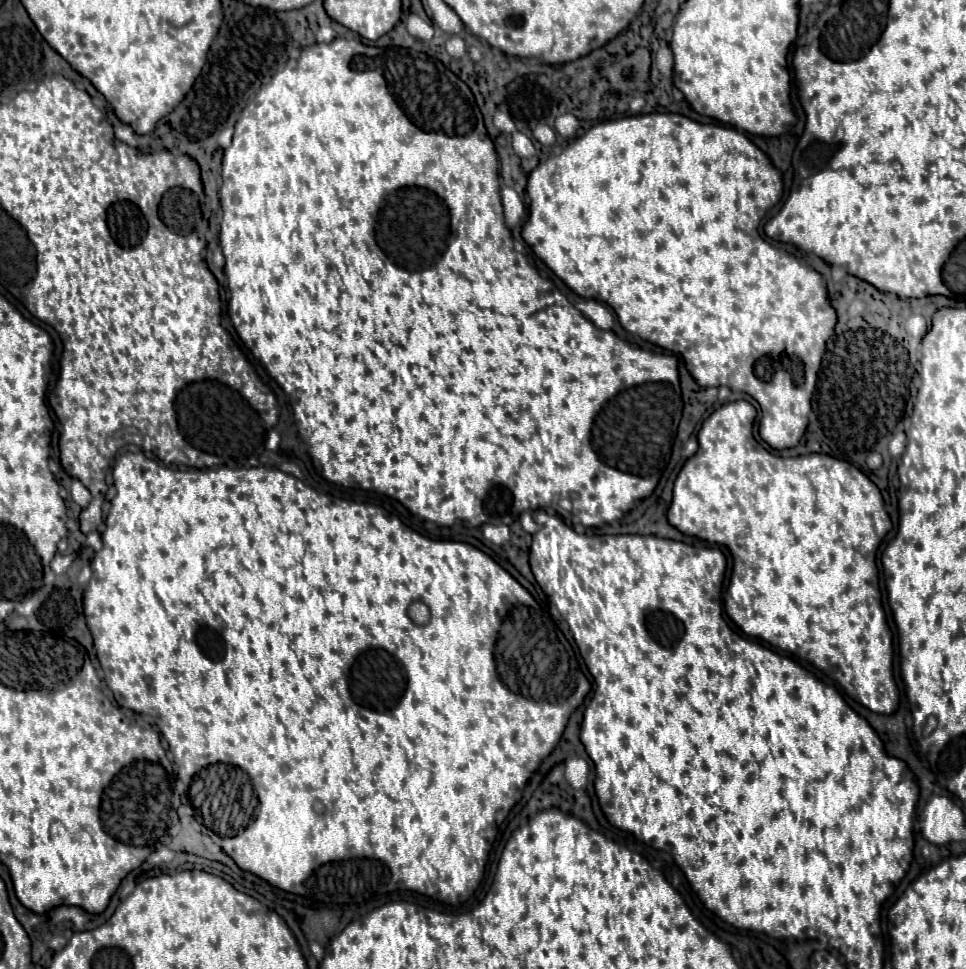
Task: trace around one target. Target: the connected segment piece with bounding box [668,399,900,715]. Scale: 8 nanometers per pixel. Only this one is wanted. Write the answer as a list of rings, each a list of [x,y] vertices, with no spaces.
[[[744,399],[732,401],[722,405],[718,411],[714,411],[702,425],[698,433],[698,443],[700,449],[694,457],[686,461],[682,467],[676,483],[674,483],[674,499],[668,509],[668,519],[670,523],[680,529],[686,535],[700,537],[708,543],[720,543],[726,545],[734,557],[734,571],[730,577],[728,591],[724,595],[724,609],[728,617],[750,637],[758,637],[766,643],[770,643],[776,649],[790,651],[792,657],[798,657],[800,661],[810,662],[820,669],[822,673],[828,673],[830,679],[836,683],[845,682],[849,691],[847,695],[860,701],[864,707],[868,707],[874,713],[894,713],[898,709],[900,693],[894,681],[892,673],[892,659],[894,659],[894,649],[892,649],[892,633],[886,623],[886,615],[880,603],[880,589],[878,586],[878,573],[876,568],[876,549],[882,541],[882,537],[892,529],[890,517],[884,511],[884,499],[880,495],[880,489],[852,463],[822,455],[822,453],[810,453],[810,455],[800,455],[800,457],[776,457],[768,449],[764,449],[760,443],[756,443],[752,429],[754,429],[754,419],[756,419],[756,407]]]

